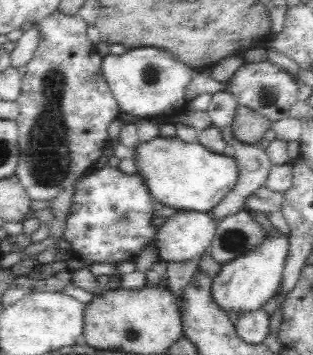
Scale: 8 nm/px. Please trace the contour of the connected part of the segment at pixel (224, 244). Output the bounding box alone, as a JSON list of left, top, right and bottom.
[207,209,267,265]

